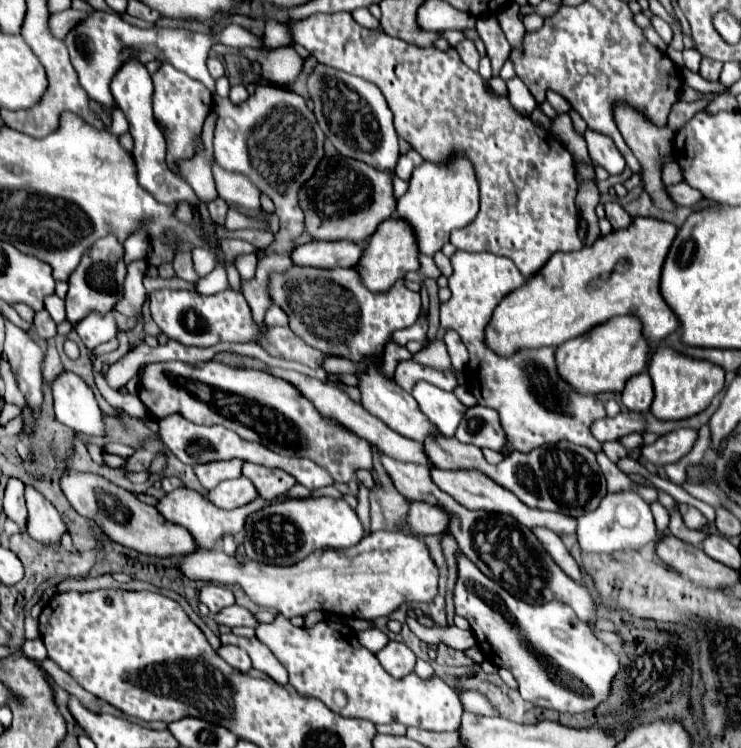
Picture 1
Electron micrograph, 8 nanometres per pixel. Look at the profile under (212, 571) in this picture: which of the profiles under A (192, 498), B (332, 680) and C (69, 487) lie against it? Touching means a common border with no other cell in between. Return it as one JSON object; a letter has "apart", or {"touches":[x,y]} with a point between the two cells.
{"A":{"touches":[208,549]},"B":{"touches":[283,615]},"C":{"touches":[187,554]}}

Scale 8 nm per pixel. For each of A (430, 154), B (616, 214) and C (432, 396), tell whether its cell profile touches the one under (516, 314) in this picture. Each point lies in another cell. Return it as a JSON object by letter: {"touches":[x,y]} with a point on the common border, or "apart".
{"A":{"touches":[551,256]},"B":{"touches":[623,227]},"C":"apart"}

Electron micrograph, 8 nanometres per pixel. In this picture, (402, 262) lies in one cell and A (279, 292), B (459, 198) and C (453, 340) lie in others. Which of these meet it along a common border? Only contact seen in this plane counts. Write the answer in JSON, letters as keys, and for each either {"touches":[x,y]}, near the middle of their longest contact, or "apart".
{"A":{"touches":[369,288]},"B":{"touches":[413,230]},"C":"apart"}

